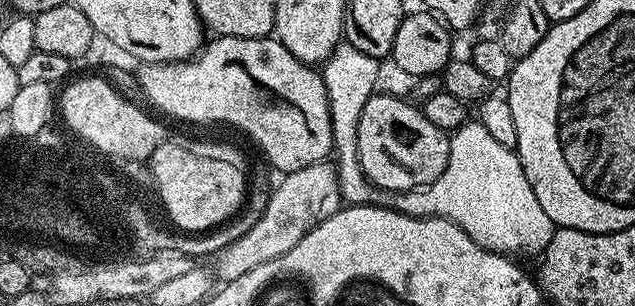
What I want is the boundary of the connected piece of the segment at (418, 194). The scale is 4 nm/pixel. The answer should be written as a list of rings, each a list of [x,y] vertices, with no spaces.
[[[340,43],[338,47],[333,51],[333,55],[329,60],[324,61],[321,66],[321,76],[323,82],[325,83],[325,91],[327,92],[327,97],[331,100],[331,123],[334,126],[333,129],[333,153],[334,156],[339,156],[339,158],[333,161],[335,171],[339,175],[339,195],[340,198],[347,205],[381,205],[384,207],[390,206],[393,201],[393,207],[398,211],[398,213],[404,213],[410,217],[444,217],[447,221],[452,221],[455,225],[460,225],[461,228],[469,235],[469,239],[473,239],[473,243],[477,243],[481,247],[485,247],[489,251],[494,253],[501,253],[504,255],[519,255],[515,253],[535,253],[534,255],[542,254],[543,248],[549,243],[549,239],[554,235],[557,226],[551,222],[549,215],[545,215],[545,210],[541,208],[541,203],[537,203],[537,195],[533,195],[533,187],[529,187],[529,179],[525,179],[525,171],[521,167],[519,162],[519,155],[514,149],[509,147],[501,147],[501,143],[497,143],[497,139],[493,139],[489,135],[489,131],[485,131],[485,127],[481,127],[478,120],[471,119],[468,120],[466,125],[463,125],[460,129],[454,130],[450,134],[451,138],[451,150],[449,151],[449,163],[445,167],[445,171],[441,171],[441,175],[437,175],[437,179],[426,187],[420,187],[417,189],[409,189],[406,193],[393,194],[389,192],[388,189],[377,189],[375,184],[366,177],[361,171],[361,163],[359,162],[359,156],[355,153],[355,125],[359,121],[359,116],[361,111],[365,107],[365,103],[369,98],[373,96],[376,92],[377,86],[375,84],[379,81],[379,65],[380,62],[376,58],[365,55],[365,51],[357,51],[357,47],[348,45],[346,43]]]

